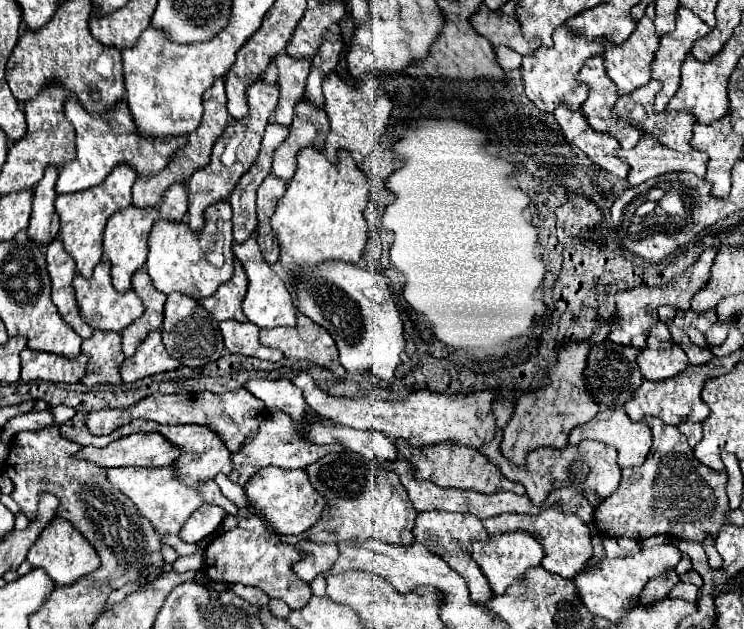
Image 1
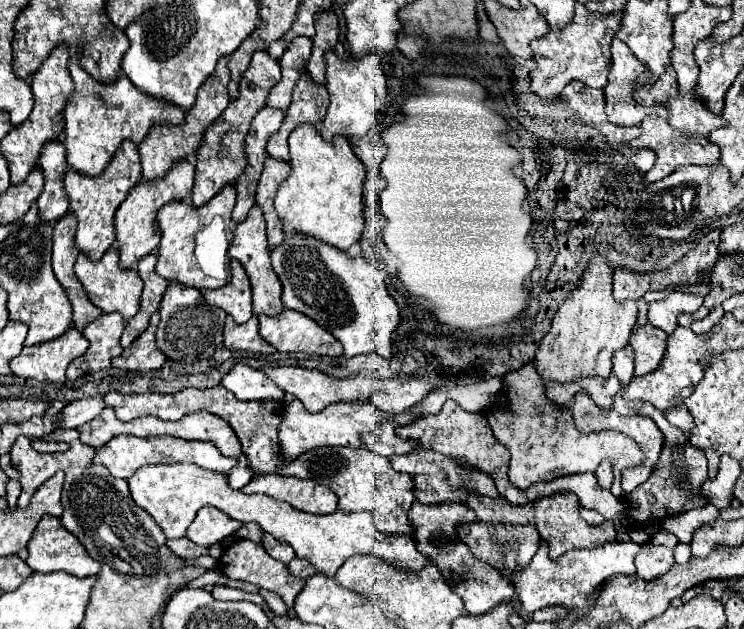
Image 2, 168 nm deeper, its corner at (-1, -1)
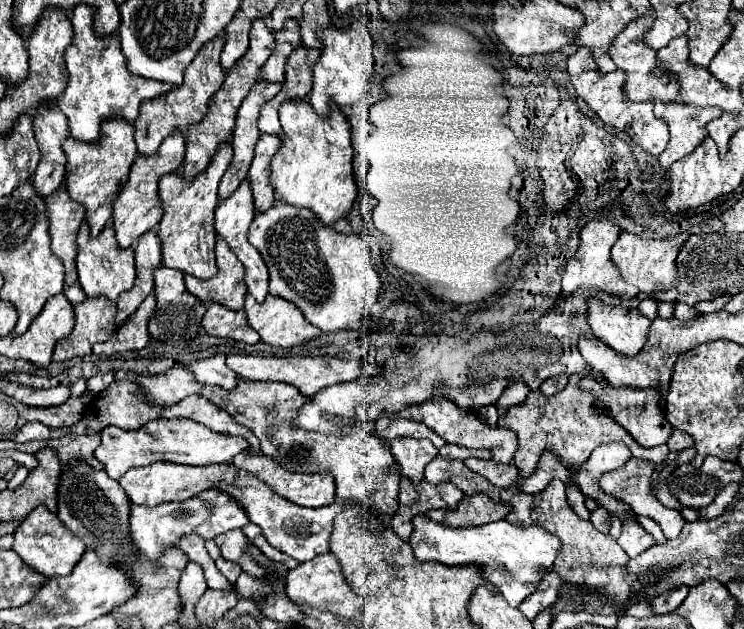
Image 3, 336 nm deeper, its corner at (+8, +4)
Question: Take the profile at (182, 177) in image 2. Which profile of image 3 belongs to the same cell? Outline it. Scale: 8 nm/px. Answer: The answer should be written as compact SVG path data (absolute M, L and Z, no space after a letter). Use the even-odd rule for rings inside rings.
M174 131L168 139L164 139L164 143L156 151L156 155L138 157L134 161L134 165L130 167L130 173L128 173L128 181L124 183L122 191L118 193L118 197L112 203L112 207L114 207L114 215L112 215L114 233L116 233L118 245L122 249L134 247L136 241L144 233L152 231L160 223L160 219L162 219L162 207L160 207L160 201L158 201L160 175L176 173L182 163L184 163L184 135L180 131Z

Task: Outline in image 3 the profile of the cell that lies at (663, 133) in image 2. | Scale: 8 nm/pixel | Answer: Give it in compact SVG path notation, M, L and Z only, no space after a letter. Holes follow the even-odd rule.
M656 101L654 115L664 119L670 125L670 141L666 149L658 155L658 163L662 169L670 169L670 165L684 155L692 153L706 139L706 123L720 117L722 109L718 107L688 107L684 103L668 103Z

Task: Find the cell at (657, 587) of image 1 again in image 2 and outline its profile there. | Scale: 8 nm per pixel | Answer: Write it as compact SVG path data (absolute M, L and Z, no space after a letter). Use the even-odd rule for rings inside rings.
M643 542L641 550L635 556L637 574L643 578L653 578L665 574L673 566L673 550L667 546L655 546L651 542Z

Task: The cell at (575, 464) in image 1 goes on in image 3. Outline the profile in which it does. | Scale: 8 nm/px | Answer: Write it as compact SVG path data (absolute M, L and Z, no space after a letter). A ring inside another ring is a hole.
M572 375L568 379L568 385L552 397L544 397L540 391L530 391L520 405L514 405L502 417L498 417L500 427L512 429L518 435L518 449L516 449L516 455L512 457L512 465L518 467L520 475L532 475L532 471L536 471L536 463L540 461L540 455L544 453L544 449L556 453L556 457L560 459L560 463L564 463L564 467L578 467L590 457L590 453L598 445L610 443L610 441L626 443L636 459L650 461L654 467L664 465L670 453L668 447L660 445L660 447L646 449L638 445L628 435L628 431L622 429L618 423L614 423L612 419L598 417L594 409L594 397L578 389L580 379L582 375Z

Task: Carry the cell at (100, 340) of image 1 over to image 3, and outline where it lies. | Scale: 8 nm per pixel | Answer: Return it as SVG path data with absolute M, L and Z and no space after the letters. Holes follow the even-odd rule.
M104 297L86 299L84 303L78 303L74 307L76 313L76 327L70 337L56 343L54 361L68 361L74 357L88 357L92 355L92 345L108 341L110 335L116 331L114 315L116 315L116 303L108 301Z

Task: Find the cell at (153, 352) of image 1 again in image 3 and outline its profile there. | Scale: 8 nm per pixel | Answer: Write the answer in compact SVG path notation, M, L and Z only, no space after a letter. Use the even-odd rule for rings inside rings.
M150 293L144 303L136 309L136 313L122 323L114 337L106 343L96 343L92 347L92 353L102 357L102 355L112 355L112 353L120 353L120 351L142 351L148 345L148 317L156 307L156 299L154 293Z

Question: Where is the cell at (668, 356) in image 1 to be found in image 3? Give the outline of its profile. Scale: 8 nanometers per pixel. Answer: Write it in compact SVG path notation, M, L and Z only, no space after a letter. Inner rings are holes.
M590 299L588 313L592 331L624 357L638 355L648 341L648 327L652 321L642 317L636 307L604 305Z

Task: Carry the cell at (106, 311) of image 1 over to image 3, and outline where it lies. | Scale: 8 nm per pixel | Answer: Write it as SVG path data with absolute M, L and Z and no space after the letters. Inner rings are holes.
M82 223L78 233L78 281L88 297L106 297L110 301L116 301L120 293L132 289L132 281L136 281L136 267L134 267L134 251L132 249L120 249L114 229L106 225L98 237L90 237L90 229L86 223Z

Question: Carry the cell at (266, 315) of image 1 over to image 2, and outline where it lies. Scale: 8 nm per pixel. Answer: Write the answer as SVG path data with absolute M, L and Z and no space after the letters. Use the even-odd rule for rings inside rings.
M255 204L249 210L249 216L239 222L233 230L233 242L229 248L229 256L237 258L249 280L251 280L251 288L253 288L253 314L279 314L283 312L283 304L281 304L281 282L277 278L277 274L271 268L271 260L269 260L269 244L267 244L267 234L265 234L265 220L263 220L263 212L261 208Z

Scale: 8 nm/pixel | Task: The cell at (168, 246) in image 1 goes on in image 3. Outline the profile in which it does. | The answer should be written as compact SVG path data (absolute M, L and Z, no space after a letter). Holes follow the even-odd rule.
M224 143L218 153L212 159L212 165L198 175L198 179L184 181L180 173L162 175L158 197L164 209L164 217L158 223L158 237L162 243L162 265L170 269L178 269L186 275L194 275L198 279L210 279L218 273L216 257L214 253L208 255L208 261L204 261L198 253L198 233L204 227L204 219L214 219L214 211L218 207L218 183L228 169L228 163L232 161L232 147L230 143Z

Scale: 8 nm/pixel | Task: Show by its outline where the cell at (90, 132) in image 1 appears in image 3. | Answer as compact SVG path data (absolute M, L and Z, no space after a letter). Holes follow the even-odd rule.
M76 5L72 11L72 27L74 27L74 39L68 45L68 49L64 51L64 61L66 61L66 69L68 69L68 87L62 95L62 99L58 101L60 111L66 115L68 119L68 127L70 127L70 137L84 141L84 143L98 143L102 137L102 123L110 121L114 117L126 119L128 123L134 123L138 117L138 107L142 101L146 99L156 99L160 95L166 95L168 91L172 91L170 83L160 83L160 81L152 81L152 79L140 79L136 75L132 75L126 69L126 59L122 55L120 49L120 39L118 35L112 37L96 37L92 31L92 15L94 15L94 7L90 5Z

